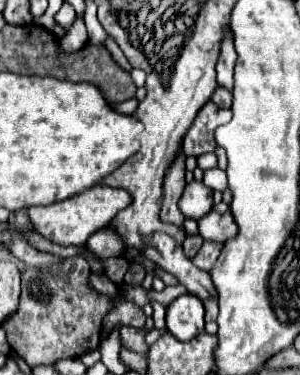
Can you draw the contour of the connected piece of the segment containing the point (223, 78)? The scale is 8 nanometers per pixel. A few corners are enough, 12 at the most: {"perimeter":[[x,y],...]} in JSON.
{"perimeter":[[225,29],[217,61],[219,85],[233,89],[233,49],[231,29]]}

